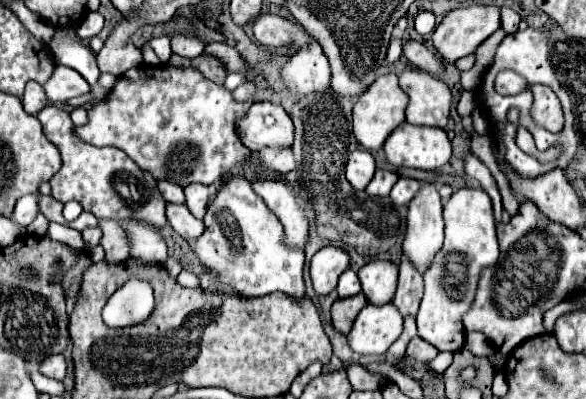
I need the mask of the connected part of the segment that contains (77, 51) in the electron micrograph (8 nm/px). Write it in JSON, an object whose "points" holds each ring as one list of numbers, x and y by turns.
{"points":[[69,31,67,37,63,37,63,39,57,39,57,41,53,39,51,55,59,65,73,67,77,73,83,75,83,79,89,81,91,95,93,95,89,105,95,107,95,105,99,105,99,101,103,101,103,97,107,97,109,89,99,85,99,67,95,63,95,53,89,47,85,47,81,41,73,41,71,35,73,35,73,31]]}

